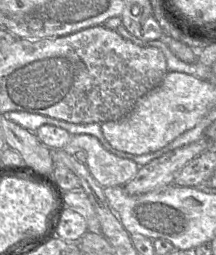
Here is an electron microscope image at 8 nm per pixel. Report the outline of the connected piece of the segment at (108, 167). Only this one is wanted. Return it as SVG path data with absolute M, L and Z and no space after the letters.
M71 135L71 140L63 149L70 155L84 150L87 155L86 166L103 188L124 187L140 168L134 161L120 158L105 150L99 140L91 135Z

